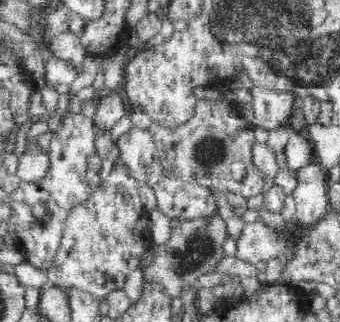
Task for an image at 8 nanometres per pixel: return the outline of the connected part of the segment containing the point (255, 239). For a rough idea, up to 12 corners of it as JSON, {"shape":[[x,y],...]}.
{"shape":[[260,217],[238,241],[244,261],[279,258],[303,228],[293,220],[284,231]]}

